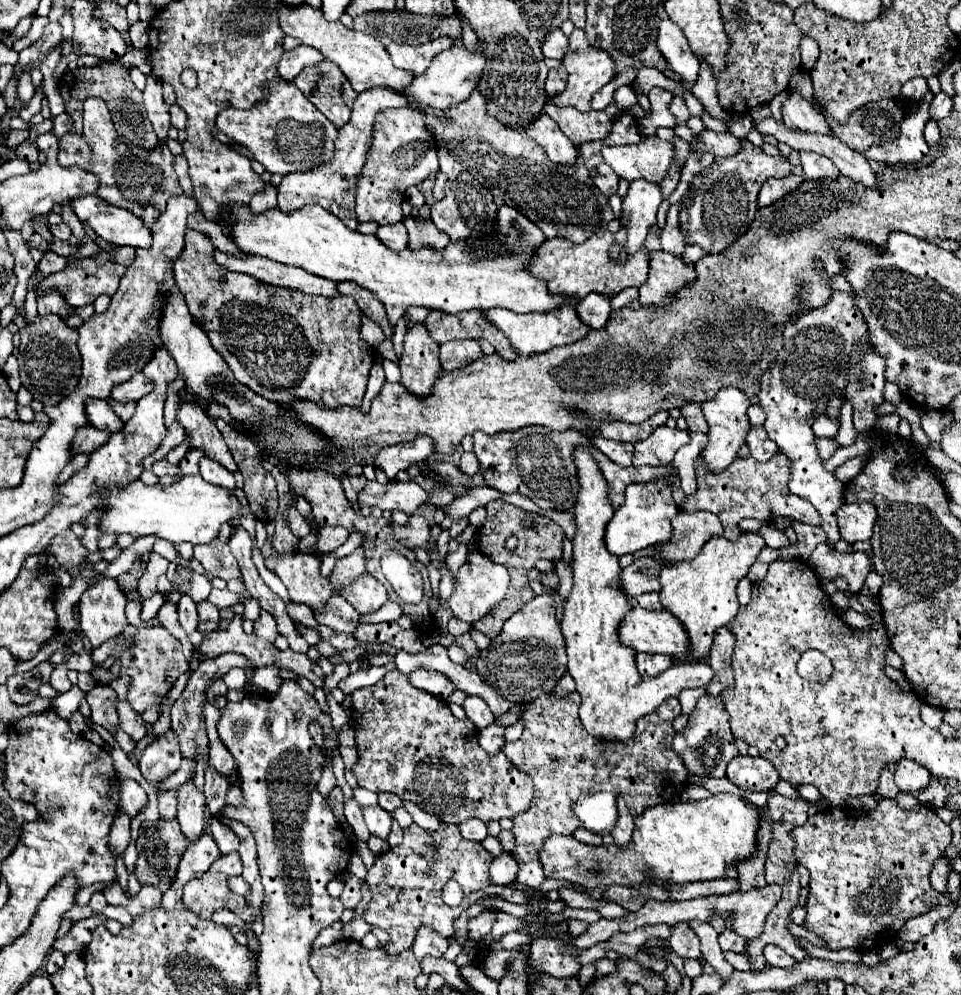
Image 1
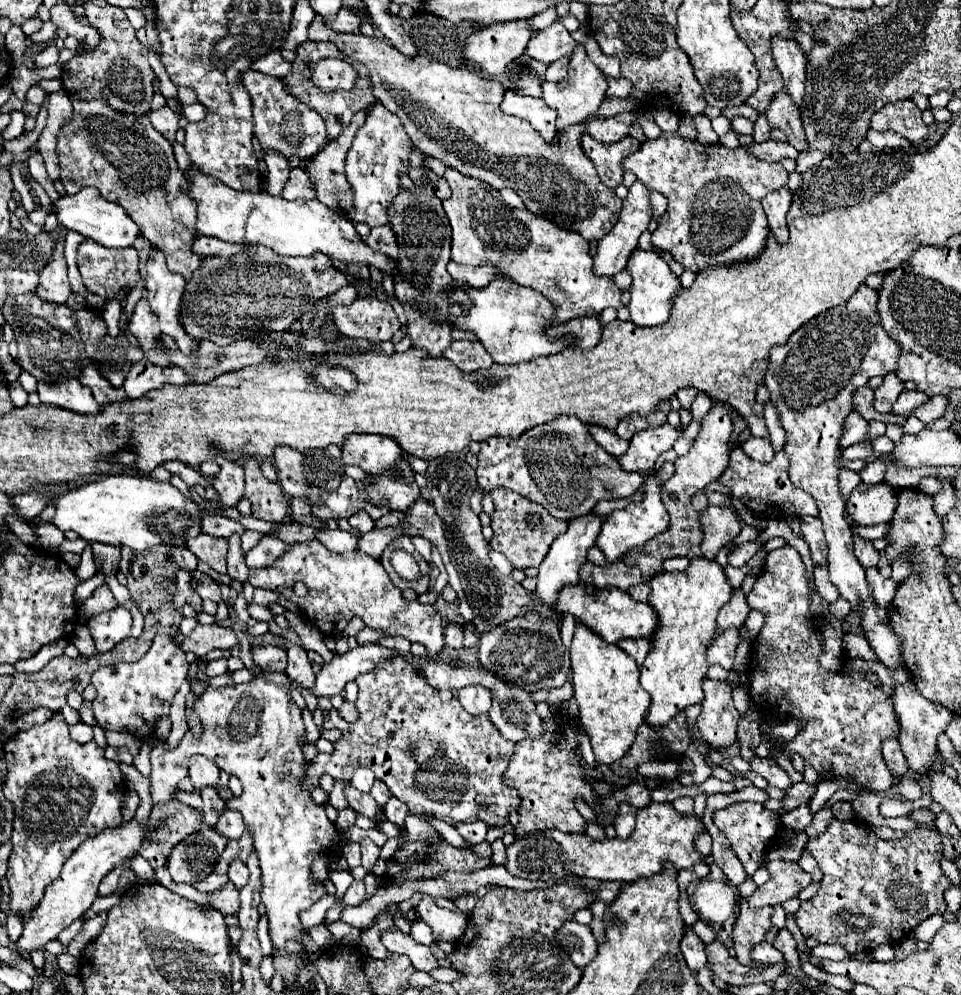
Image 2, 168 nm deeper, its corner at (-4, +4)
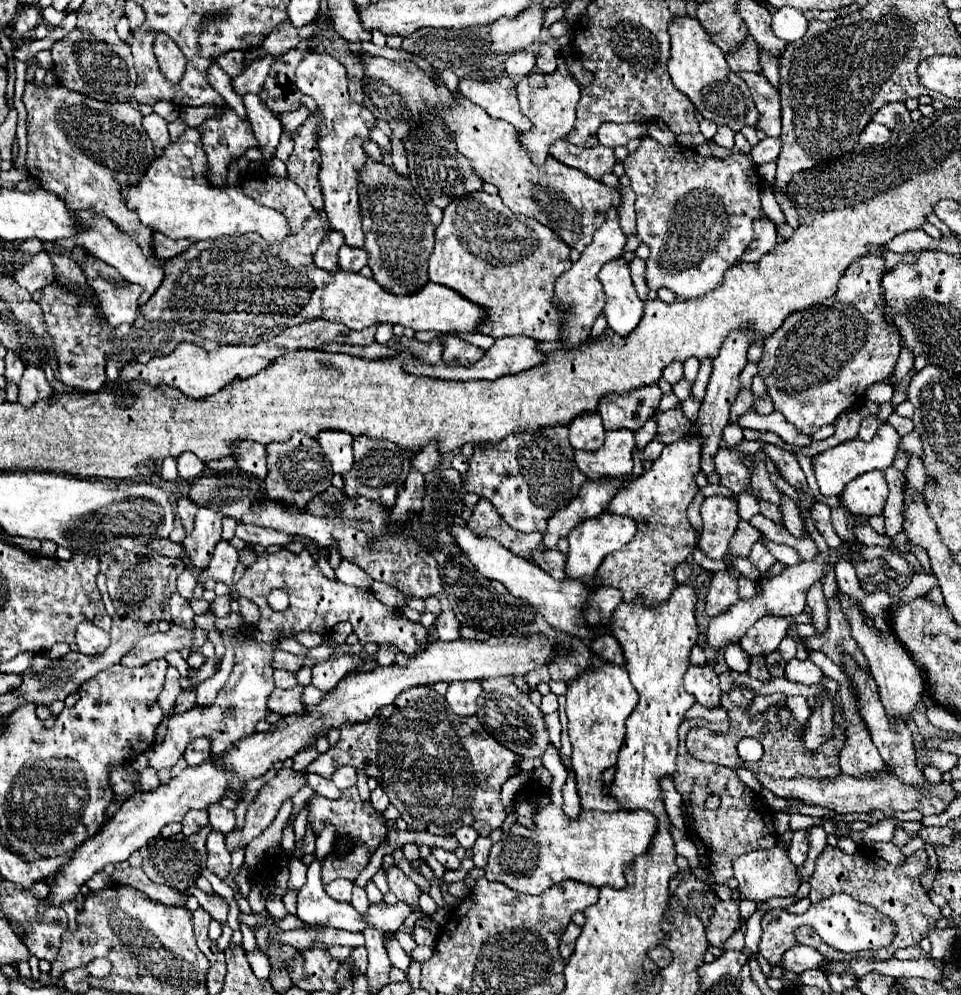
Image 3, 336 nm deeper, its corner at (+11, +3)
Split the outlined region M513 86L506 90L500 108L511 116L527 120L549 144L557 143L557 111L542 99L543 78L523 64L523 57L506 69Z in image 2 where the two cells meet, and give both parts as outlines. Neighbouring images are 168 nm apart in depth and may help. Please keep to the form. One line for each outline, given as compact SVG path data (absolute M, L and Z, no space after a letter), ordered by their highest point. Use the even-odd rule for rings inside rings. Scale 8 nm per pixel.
M523 57L513 60L506 72L509 74L509 80L513 82L510 90L522 96L542 97L541 85L544 80L535 70L523 64Z
M509 89L503 96L500 108L505 114L527 120L549 144L557 143L557 111L546 104L542 97L522 96Z

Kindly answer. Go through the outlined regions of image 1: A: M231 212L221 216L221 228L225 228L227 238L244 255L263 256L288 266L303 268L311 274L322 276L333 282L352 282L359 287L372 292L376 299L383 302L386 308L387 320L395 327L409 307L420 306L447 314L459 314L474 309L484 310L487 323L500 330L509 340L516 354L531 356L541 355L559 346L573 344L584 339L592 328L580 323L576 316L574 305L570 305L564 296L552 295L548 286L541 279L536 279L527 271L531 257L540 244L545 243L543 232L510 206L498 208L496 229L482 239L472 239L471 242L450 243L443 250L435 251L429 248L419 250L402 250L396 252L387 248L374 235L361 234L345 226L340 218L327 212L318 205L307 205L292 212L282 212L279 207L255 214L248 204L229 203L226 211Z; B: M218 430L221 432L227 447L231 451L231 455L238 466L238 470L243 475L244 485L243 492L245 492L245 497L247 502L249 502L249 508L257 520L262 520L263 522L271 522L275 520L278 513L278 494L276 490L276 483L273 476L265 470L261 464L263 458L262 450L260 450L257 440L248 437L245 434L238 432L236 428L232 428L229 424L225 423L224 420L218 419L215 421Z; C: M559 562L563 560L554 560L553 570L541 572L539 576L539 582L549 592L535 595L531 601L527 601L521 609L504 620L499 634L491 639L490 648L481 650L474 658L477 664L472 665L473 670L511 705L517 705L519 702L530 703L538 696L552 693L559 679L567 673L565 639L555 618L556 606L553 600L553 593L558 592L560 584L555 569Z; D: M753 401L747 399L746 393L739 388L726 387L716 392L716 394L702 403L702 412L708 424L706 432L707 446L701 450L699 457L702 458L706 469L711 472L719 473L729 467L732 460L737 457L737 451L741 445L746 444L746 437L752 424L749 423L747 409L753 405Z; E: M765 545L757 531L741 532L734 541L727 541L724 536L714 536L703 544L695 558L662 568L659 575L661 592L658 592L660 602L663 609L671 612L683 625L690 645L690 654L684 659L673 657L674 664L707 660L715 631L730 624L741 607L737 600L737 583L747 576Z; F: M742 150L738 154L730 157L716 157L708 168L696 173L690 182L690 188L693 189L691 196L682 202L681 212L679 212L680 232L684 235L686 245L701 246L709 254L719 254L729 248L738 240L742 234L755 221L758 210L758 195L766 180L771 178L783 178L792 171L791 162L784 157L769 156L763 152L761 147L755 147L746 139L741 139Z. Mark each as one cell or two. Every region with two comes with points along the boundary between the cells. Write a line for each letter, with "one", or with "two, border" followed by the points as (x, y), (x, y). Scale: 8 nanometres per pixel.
A: two, border (568, 302), (560, 303), (547, 311), (518, 312), (500, 306), (489, 308), (485, 311)
B: one
C: one
D: one
E: one
F: one

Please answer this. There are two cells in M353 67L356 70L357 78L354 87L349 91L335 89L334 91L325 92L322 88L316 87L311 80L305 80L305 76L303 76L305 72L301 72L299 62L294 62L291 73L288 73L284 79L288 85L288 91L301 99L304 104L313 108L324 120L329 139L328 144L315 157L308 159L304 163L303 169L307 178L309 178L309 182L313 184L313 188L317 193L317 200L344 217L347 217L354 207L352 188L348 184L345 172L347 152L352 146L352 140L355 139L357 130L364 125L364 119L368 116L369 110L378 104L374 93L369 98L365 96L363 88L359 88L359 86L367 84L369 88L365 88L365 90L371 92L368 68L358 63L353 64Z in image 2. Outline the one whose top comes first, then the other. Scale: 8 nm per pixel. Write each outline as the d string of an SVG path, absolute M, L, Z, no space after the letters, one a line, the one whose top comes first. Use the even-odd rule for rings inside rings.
M294 62L291 73L288 73L284 79L288 85L288 91L291 91L292 95L297 96L304 104L313 108L313 110L319 113L321 118L323 118L329 140L339 136L339 133L349 125L353 115L357 113L359 109L367 108L369 104L376 100L374 93L372 93L369 98L365 96L363 88L359 88L359 86L367 84L369 88L365 88L365 90L371 92L371 81L369 79L368 68L363 67L362 64L358 63L353 64L353 67L354 70L356 70L357 78L354 87L349 91L335 89L334 91L325 92L322 88L316 87L311 80L305 80L305 76L303 76L305 72L301 72L299 62Z
M374 100L367 108L359 109L352 117L349 125L339 133L339 136L335 139L330 139L328 144L322 148L315 157L308 159L304 163L303 169L309 182L313 184L313 188L317 193L317 200L322 204L325 204L327 208L338 212L340 216L347 217L351 213L354 207L354 196L352 195L352 188L348 184L347 175L345 172L347 152L352 146L352 140L355 139L357 130L364 125L364 119L368 116L369 110L378 104L377 100Z

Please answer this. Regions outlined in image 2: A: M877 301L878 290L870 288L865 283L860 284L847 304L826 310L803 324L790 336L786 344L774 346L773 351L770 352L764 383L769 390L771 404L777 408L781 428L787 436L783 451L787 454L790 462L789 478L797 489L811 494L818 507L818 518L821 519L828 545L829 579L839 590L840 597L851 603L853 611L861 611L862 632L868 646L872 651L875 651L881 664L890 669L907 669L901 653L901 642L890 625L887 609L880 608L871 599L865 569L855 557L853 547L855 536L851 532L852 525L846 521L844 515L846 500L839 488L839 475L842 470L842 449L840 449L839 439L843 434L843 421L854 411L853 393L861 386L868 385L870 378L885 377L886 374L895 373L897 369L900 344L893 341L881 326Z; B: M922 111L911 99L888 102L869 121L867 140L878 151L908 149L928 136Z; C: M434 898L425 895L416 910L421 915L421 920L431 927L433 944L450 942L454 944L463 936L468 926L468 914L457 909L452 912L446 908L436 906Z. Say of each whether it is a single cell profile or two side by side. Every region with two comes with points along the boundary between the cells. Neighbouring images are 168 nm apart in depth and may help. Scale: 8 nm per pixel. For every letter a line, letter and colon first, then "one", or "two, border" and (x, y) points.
A: one
B: two, border (869, 130), (883, 131), (891, 129), (912, 143)
C: one

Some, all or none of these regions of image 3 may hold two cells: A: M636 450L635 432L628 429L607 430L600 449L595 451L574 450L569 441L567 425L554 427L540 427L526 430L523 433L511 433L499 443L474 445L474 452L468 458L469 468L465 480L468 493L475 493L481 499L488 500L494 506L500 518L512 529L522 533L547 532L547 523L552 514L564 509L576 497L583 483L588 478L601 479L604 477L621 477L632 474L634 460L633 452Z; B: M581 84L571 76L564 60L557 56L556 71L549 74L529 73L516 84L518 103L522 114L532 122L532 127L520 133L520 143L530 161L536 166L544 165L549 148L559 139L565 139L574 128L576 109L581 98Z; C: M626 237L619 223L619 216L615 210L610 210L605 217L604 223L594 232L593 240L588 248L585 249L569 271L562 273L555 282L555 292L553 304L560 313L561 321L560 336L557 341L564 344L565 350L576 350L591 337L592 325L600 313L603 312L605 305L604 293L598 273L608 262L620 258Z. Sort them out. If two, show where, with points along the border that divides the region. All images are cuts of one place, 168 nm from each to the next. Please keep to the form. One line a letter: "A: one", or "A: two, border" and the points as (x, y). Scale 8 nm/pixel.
A: two, border (574, 450), (573, 461), (575, 465), (588, 477)
B: one
C: one

